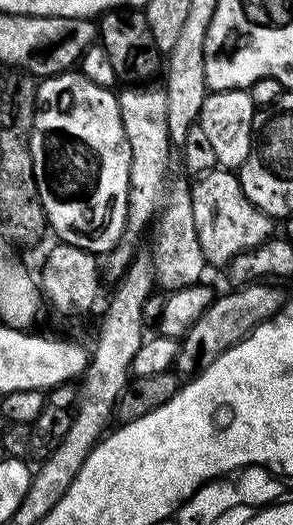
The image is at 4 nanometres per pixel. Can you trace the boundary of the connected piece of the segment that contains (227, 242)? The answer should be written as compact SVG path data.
M217 169L201 175L191 184L192 212L200 248L205 260L221 269L227 268L238 256L273 238L273 216L262 213L246 197L239 174Z

